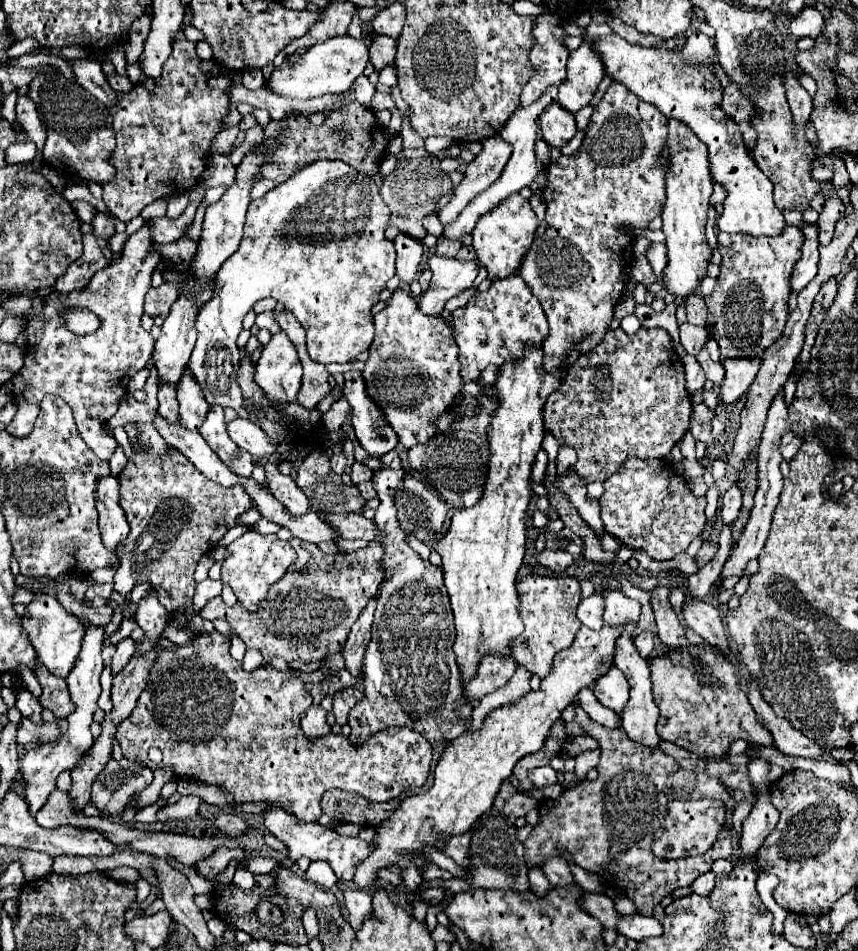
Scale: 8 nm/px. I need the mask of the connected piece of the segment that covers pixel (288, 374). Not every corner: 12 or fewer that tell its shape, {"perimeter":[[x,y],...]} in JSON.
{"perimeter":[[279,332],[261,348],[255,380],[273,402],[297,398],[303,368]]}

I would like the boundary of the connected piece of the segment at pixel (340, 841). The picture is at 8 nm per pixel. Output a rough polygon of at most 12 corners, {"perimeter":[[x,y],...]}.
{"perimeter":[[283,808],[263,812],[265,828],[289,846],[289,860],[327,860],[339,880],[373,842],[305,824]]}

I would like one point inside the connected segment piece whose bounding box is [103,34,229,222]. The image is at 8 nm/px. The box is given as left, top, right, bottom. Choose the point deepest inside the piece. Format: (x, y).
(164, 141)

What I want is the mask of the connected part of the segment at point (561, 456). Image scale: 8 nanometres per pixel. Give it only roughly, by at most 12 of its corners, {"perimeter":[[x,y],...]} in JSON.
{"perimeter":[[561,447],[555,460],[557,474],[574,465],[577,453]]}

